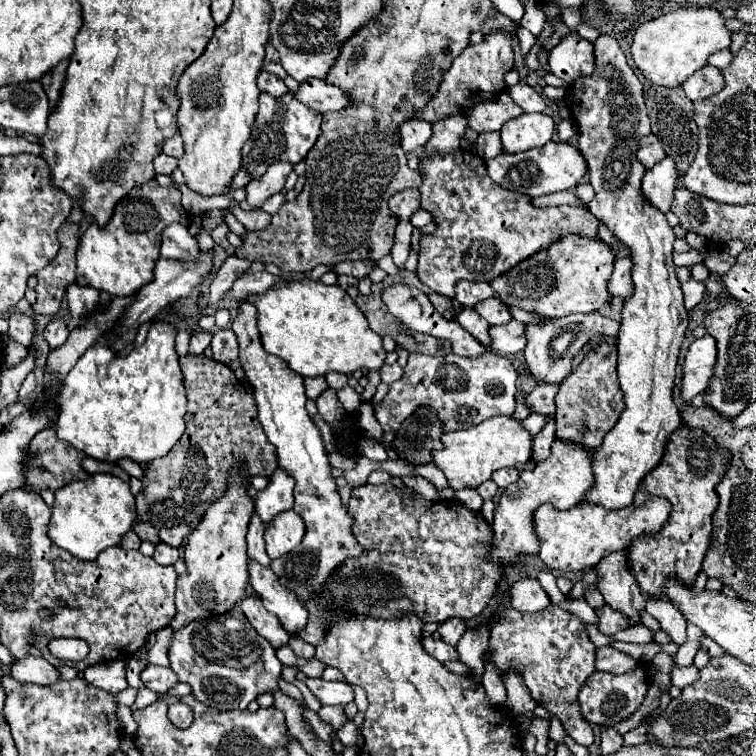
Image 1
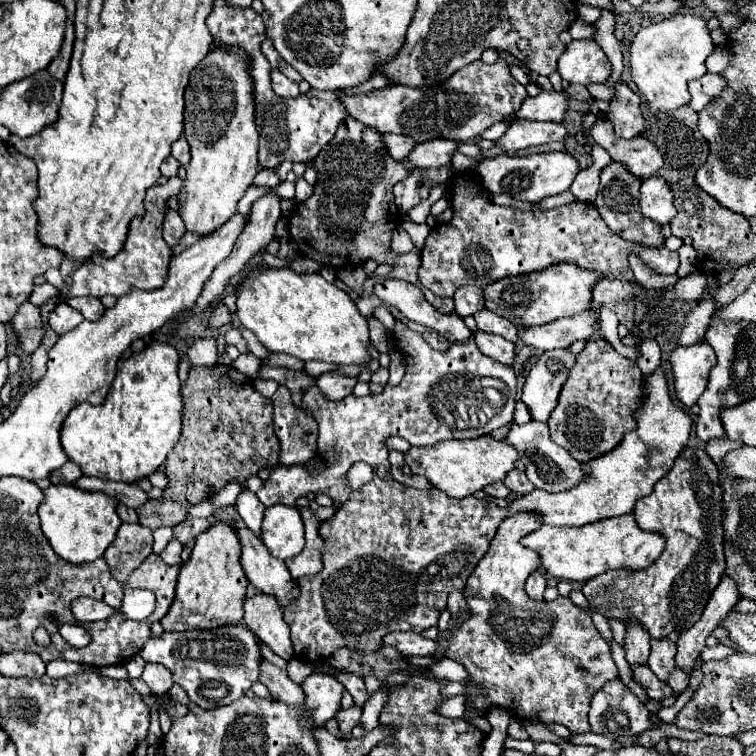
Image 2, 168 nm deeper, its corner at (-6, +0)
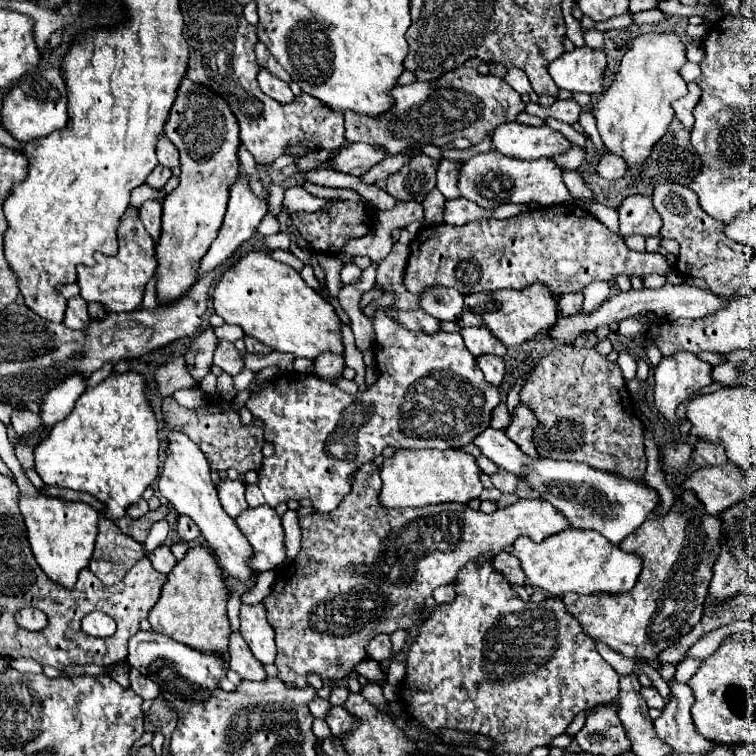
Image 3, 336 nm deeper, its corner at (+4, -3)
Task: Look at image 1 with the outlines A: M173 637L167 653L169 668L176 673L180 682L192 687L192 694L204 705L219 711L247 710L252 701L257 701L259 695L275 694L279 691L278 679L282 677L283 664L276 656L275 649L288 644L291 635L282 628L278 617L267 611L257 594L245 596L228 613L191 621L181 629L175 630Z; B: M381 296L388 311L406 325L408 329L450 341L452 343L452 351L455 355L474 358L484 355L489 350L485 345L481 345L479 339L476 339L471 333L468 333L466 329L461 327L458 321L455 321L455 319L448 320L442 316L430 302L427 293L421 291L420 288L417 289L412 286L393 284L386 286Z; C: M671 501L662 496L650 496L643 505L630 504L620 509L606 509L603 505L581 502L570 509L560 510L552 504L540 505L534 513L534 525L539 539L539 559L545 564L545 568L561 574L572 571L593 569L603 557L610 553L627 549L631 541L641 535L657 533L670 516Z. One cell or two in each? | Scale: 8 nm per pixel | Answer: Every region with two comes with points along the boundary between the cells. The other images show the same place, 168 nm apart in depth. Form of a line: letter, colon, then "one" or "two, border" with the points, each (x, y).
A: two, border (238, 604), (249, 624), (275, 648)
B: one
C: one

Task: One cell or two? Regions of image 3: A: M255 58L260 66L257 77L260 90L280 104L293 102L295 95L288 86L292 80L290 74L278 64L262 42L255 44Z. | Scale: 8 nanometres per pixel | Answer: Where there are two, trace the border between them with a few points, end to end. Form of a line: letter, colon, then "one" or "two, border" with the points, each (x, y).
A: two, border (260, 69), (265, 68), (288, 83)

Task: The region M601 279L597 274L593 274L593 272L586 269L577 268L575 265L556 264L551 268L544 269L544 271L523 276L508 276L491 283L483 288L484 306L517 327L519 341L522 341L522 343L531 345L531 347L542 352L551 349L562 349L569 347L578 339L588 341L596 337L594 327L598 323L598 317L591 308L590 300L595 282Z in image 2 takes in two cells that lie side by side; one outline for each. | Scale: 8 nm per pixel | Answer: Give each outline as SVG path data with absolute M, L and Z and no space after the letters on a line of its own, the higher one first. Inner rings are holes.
M556 264L544 271L508 276L491 283L483 288L484 306L517 328L536 328L591 308L592 288L601 279L597 274L575 265Z
M589 308L573 317L563 317L536 328L517 328L517 332L519 341L544 352L569 347L578 339L591 340L596 337L596 323L598 317Z

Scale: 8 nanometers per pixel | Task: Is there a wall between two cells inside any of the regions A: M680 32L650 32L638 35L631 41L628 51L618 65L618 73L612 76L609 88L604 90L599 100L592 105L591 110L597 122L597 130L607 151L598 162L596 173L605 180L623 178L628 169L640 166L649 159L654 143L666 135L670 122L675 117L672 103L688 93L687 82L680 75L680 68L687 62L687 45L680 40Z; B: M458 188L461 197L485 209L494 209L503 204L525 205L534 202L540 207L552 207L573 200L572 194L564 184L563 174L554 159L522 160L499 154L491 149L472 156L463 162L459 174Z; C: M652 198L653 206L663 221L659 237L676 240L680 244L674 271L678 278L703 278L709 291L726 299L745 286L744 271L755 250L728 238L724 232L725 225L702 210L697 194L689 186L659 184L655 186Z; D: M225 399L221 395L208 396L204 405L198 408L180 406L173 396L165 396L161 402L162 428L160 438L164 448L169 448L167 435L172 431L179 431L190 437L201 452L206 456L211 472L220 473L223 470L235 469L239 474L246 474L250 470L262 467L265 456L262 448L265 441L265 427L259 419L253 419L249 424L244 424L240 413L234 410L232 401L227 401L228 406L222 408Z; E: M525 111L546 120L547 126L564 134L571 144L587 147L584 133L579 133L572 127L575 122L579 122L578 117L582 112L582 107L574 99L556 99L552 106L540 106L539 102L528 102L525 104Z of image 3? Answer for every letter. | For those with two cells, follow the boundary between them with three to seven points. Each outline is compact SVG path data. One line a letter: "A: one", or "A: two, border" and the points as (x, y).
A: two, border (607, 151), (618, 154), (629, 168)
B: one
C: one
D: one
E: two, border (545, 119), (547, 117), (554, 117), (571, 125)

